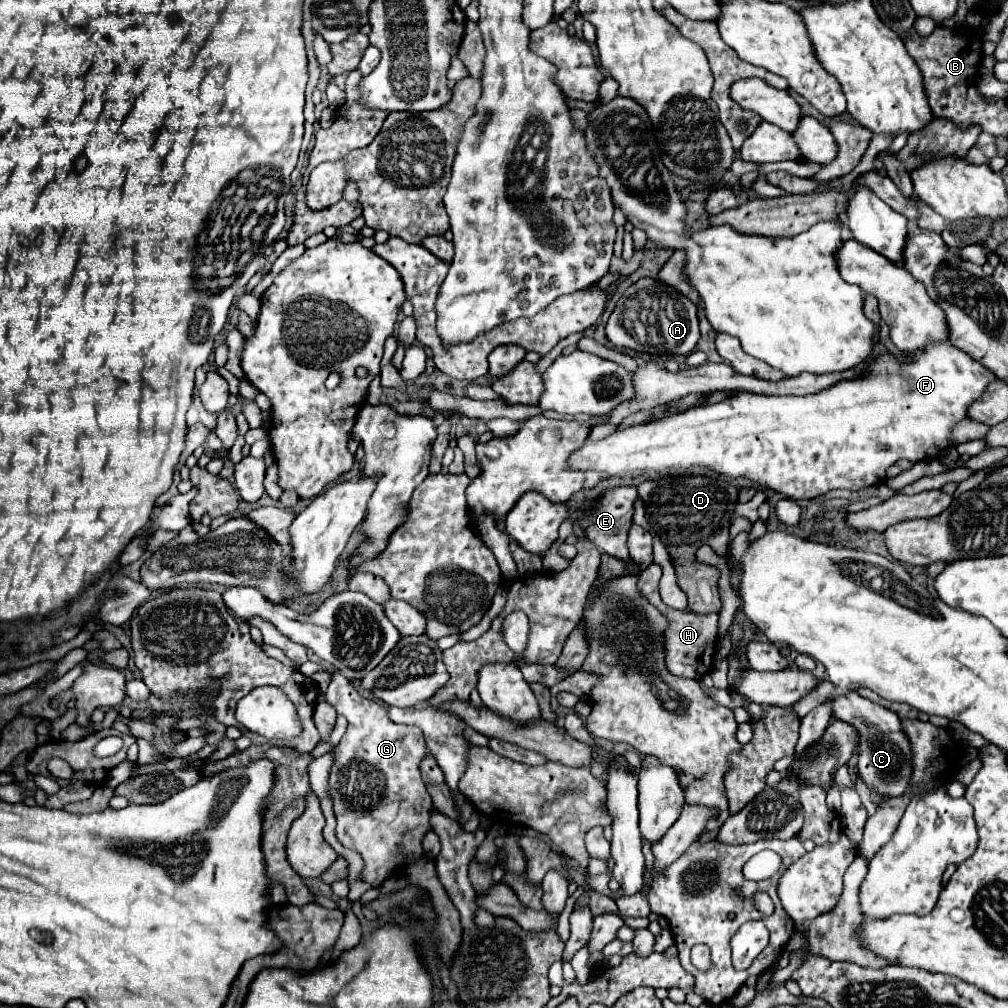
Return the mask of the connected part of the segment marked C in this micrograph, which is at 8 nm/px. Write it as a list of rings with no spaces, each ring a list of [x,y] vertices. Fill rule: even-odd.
[[[843,694],[831,700],[831,710],[837,720],[843,720],[859,732],[859,774],[865,784],[879,794],[901,796],[909,788],[911,778],[911,748],[907,744],[907,736],[903,736],[901,720],[895,712],[861,698],[859,694]]]

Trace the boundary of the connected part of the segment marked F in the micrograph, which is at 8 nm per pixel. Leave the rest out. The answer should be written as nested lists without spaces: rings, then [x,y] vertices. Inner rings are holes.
[[[927,342],[921,350],[903,352],[901,360],[893,352],[885,352],[873,358],[865,374],[853,380],[841,380],[823,392],[809,396],[763,396],[739,390],[731,400],[719,404],[705,404],[685,410],[675,416],[667,416],[649,424],[615,430],[603,440],[585,440],[583,448],[571,452],[567,466],[573,472],[597,472],[597,474],[625,474],[641,470],[687,470],[689,466],[709,466],[719,474],[745,476],[759,488],[777,490],[793,500],[817,498],[835,488],[861,490],[885,480],[885,468],[905,458],[919,462],[937,458],[951,446],[951,432],[955,424],[967,418],[969,406],[983,396],[987,386],[997,376],[967,352],[955,348],[949,342]]]

